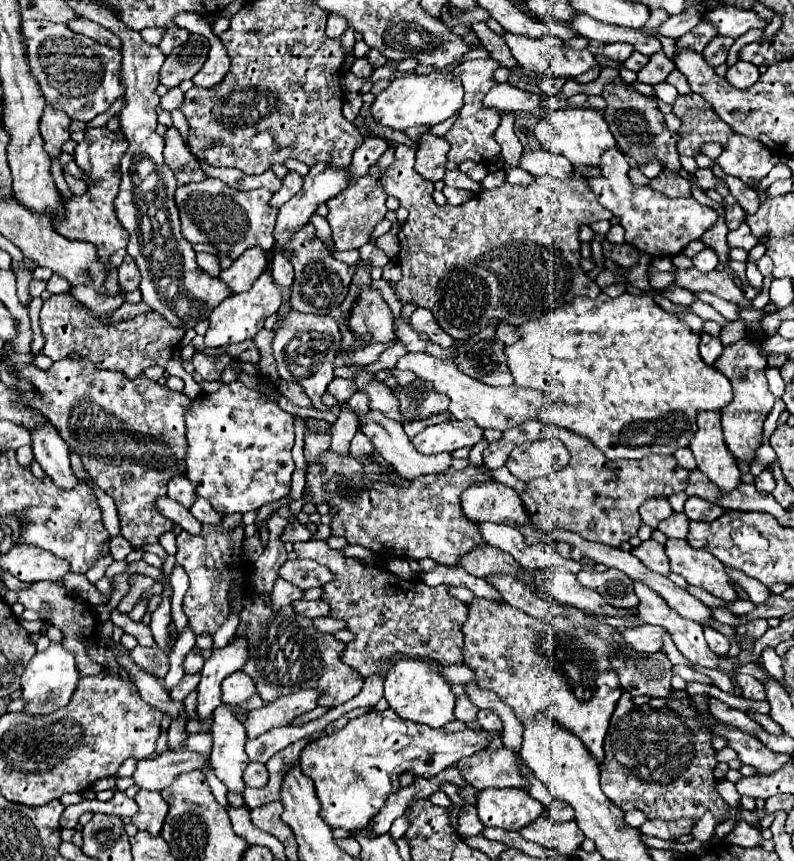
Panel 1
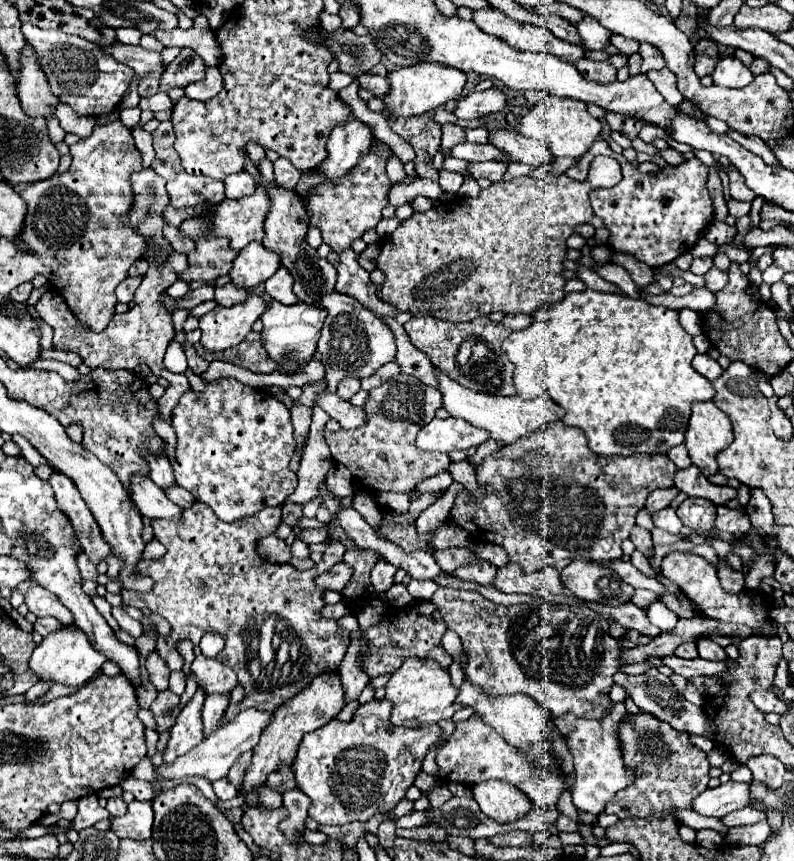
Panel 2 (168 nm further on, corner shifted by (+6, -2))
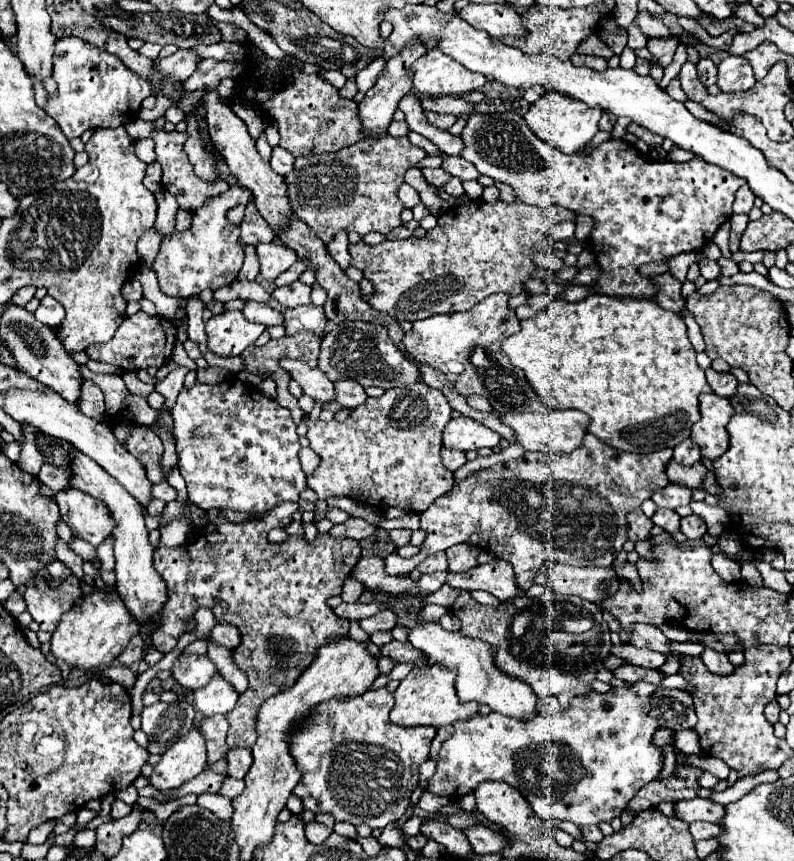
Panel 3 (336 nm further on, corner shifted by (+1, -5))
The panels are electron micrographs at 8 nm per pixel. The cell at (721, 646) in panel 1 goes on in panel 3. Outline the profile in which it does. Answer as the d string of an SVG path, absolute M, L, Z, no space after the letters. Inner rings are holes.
M704 647L700 659L702 659L702 663L704 663L712 673L722 673L722 675L726 675L726 673L730 673L730 671L734 669L734 665L728 661L728 655L726 655L726 653L720 653L720 651L712 649L712 647Z

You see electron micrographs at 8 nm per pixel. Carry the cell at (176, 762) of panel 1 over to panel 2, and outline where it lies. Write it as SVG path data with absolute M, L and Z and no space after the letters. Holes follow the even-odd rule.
M255 708L251 710L243 710L235 716L233 722L225 722L217 728L217 732L211 732L201 744L197 744L193 750L189 750L185 756L177 758L171 766L161 764L157 770L157 774L165 780L171 778L187 778L187 776L205 776L207 780L215 782L219 778L225 778L229 768L233 766L233 762L237 760L237 756L241 756L247 750L253 750L255 744L259 742L259 736L263 732L263 728L269 724L269 720L273 720L271 712L259 712Z

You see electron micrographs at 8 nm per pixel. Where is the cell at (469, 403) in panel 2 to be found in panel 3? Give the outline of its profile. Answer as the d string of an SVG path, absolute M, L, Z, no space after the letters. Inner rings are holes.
M574 409L550 411L550 413L506 413L500 415L500 421L506 423L526 451L544 451L544 453L570 453L582 443L582 437L588 433L586 423L588 415Z

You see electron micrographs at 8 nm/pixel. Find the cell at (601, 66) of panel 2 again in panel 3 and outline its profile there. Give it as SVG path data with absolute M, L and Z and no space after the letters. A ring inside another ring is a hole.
M574 53L570 57L570 61L574 65L584 65L584 67L590 67L594 71L606 71L608 69L608 61L602 59L602 57L590 57L590 55L578 55L578 53Z

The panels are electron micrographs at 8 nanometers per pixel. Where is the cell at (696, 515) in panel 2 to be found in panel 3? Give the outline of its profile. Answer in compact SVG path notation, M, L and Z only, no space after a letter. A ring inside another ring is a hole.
M688 515L680 521L680 531L688 537L688 539L700 539L706 533L706 523L702 517L698 515Z

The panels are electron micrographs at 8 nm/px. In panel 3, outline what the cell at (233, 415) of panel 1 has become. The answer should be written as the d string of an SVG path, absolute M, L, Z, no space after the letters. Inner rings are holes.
M228 379L216 385L196 383L192 389L180 391L172 407L172 419L178 467L188 487L188 499L200 509L264 513L280 503L298 501L300 493L308 487L298 459L300 437L294 419L288 409L280 407L276 399L266 397L258 387L240 379Z

